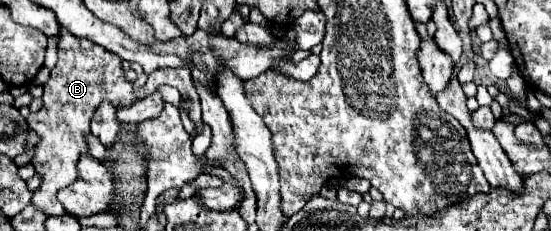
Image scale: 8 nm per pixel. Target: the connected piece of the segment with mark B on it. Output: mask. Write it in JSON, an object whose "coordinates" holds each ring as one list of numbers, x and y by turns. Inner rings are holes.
{"coordinates":[[59,29,59,61,55,69,51,69,49,81,43,85,43,107,35,113,29,113,29,127,39,133,39,145,35,147,33,167,41,177,41,187,33,193,33,205,45,211,47,215,63,215,65,209,57,201,57,191,71,185,79,177,79,157,83,153,89,155,87,135,89,121,99,107,101,101,113,103,117,109,125,109,137,101,135,89,139,89,133,81,125,79,125,71,121,67,119,57,107,53,107,49,75,37,67,29]]}

